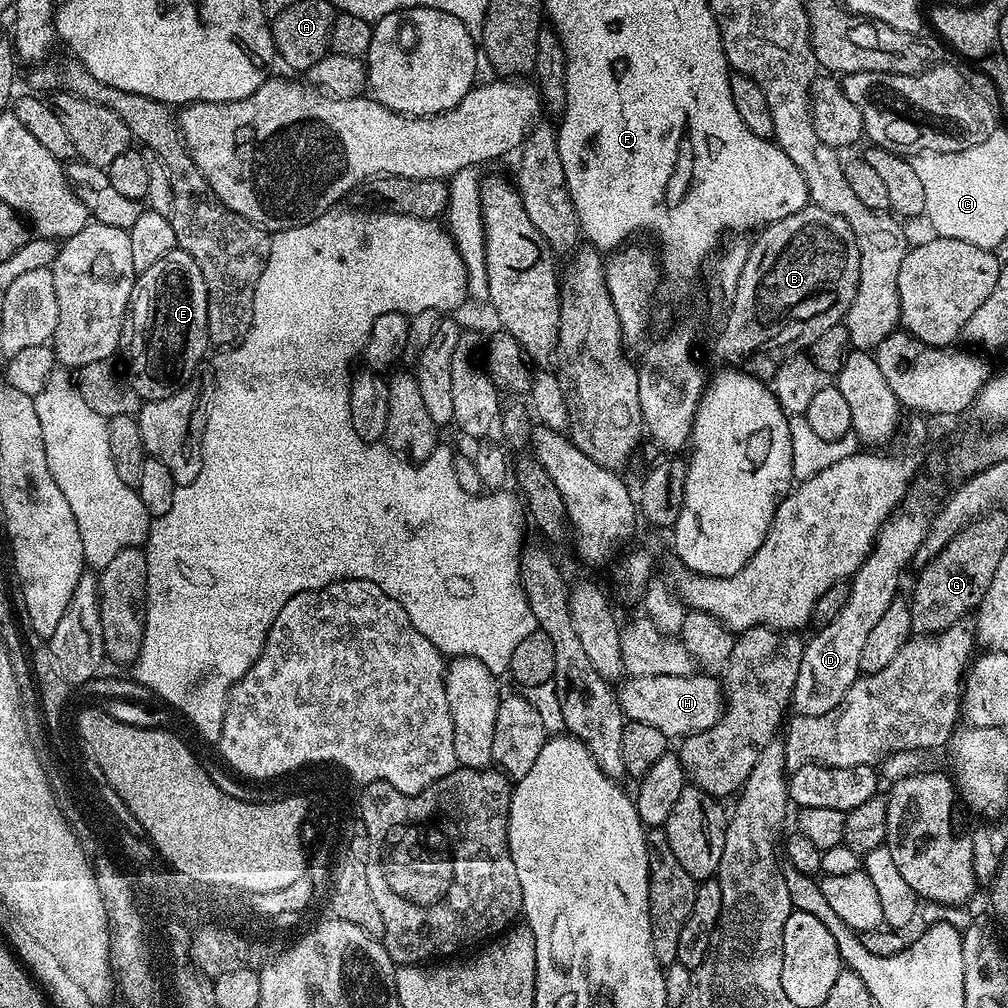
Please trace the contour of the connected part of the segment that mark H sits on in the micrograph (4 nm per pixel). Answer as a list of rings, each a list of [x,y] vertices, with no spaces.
[[[702,672],[691,676],[654,675],[627,677],[617,689],[620,709],[630,721],[645,722],[670,738],[683,738],[691,733],[700,733],[720,720],[725,706],[723,685],[710,674]]]

